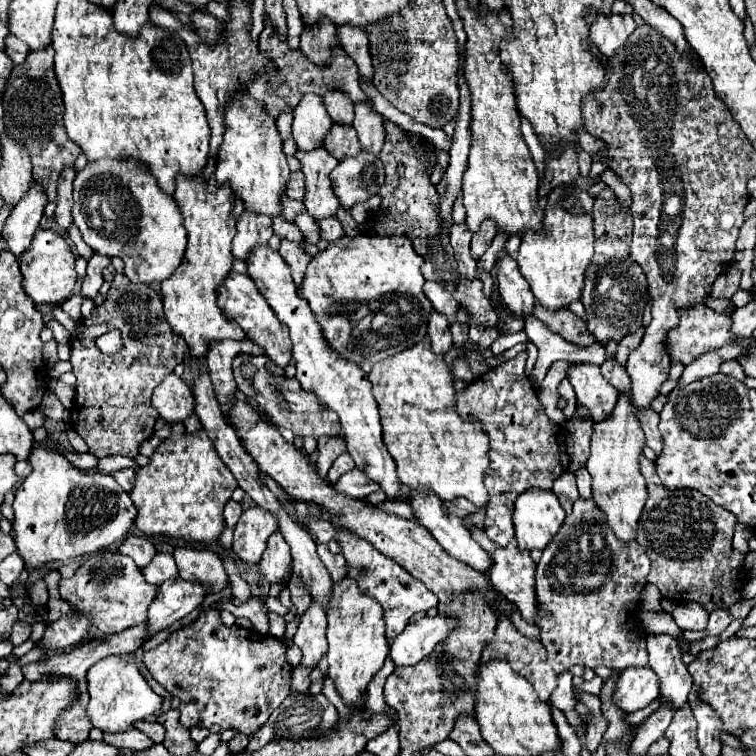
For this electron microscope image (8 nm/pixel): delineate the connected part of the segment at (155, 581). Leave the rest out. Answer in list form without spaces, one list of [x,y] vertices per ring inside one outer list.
[[[157,553],[153,557],[153,561],[143,569],[143,575],[145,575],[145,581],[159,587],[163,581],[171,579],[171,577],[177,577],[177,565],[175,565],[175,559],[171,555],[165,555],[165,553]]]

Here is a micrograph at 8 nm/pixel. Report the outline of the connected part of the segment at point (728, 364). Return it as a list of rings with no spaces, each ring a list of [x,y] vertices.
[[[737,359],[725,361],[725,363],[721,365],[721,371],[723,371],[723,373],[727,373],[727,375],[733,375],[733,377],[735,377],[735,379],[739,379],[739,381],[745,381],[745,379],[747,379],[747,375],[745,375],[745,371],[743,371],[743,367],[739,365],[739,361],[737,361]]]

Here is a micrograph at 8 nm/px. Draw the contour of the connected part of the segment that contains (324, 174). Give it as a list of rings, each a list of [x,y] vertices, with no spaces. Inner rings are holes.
[[[313,149],[307,153],[297,151],[297,157],[303,163],[303,175],[307,181],[307,195],[305,195],[307,213],[317,221],[333,217],[341,207],[329,177],[337,165],[337,159],[331,157],[325,149]]]

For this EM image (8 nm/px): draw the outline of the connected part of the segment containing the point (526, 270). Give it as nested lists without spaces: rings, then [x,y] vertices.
[[[559,185],[551,189],[545,205],[543,231],[529,231],[521,239],[521,249],[517,255],[519,269],[529,281],[537,303],[549,311],[559,311],[569,307],[571,301],[581,299],[581,289],[593,257],[593,227],[591,227],[591,207],[595,197],[583,189],[567,189]]]

